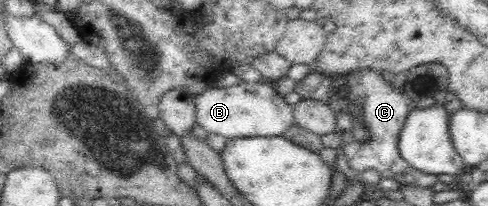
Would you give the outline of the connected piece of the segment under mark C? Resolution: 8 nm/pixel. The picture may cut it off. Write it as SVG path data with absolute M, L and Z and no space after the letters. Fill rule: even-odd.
M314 68L302 79L294 83L294 92L300 99L317 100L328 105L336 117L336 133L341 139L341 149L354 173L376 170L382 179L392 179L396 183L412 184L430 188L438 182L438 175L425 174L410 167L399 154L399 134L404 127L408 113L411 111L408 100L402 96L402 89L388 84L373 68L360 68L348 74L322 74ZM362 105L362 114L353 114L351 108ZM362 123L369 130L370 139L358 143L354 137L354 125Z

